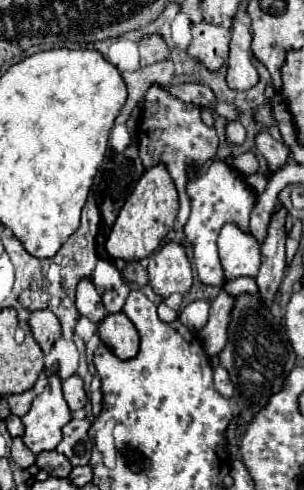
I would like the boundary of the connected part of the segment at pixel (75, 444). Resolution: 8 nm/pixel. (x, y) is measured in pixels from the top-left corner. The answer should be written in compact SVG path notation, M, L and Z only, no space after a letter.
M70 420L62 428L64 438L56 450L64 454L72 466L82 466L82 464L88 464L90 460L90 450L94 444L88 436L88 428L90 428L88 420Z

